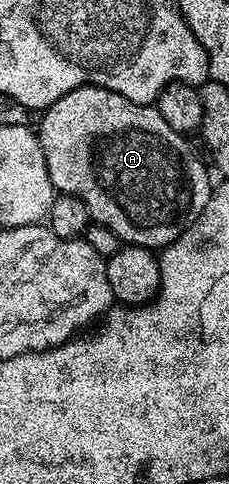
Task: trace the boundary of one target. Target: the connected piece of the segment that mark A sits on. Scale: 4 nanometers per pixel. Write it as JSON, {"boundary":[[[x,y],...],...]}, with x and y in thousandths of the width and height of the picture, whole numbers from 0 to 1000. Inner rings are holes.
{"boundary":[[[362,178],[358,182],[323,182],[323,190],[288,190],[288,198],[236,207],[236,215],[218,215],[205,227],[170,238],[170,244],[166,283],[183,322],[201,326],[201,347],[227,374],[231,395],[301,401],[341,413],[358,413],[358,421],[376,421],[384,432],[389,452],[424,467],[480,471],[480,479],[498,479],[498,488],[515,488],[528,502],[651,512],[738,508],[747,500],[777,496],[777,488],[808,483],[847,465],[926,405],[930,378],[908,378],[908,360],[891,353],[886,339],[838,320],[838,310],[821,304],[825,287],[799,277],[760,273],[760,264],[742,264],[742,256],[725,256],[725,248],[707,248],[707,240],[681,229],[677,217],[585,215],[568,207],[550,207],[550,198],[515,198],[515,190],[480,190],[424,178]]]}

